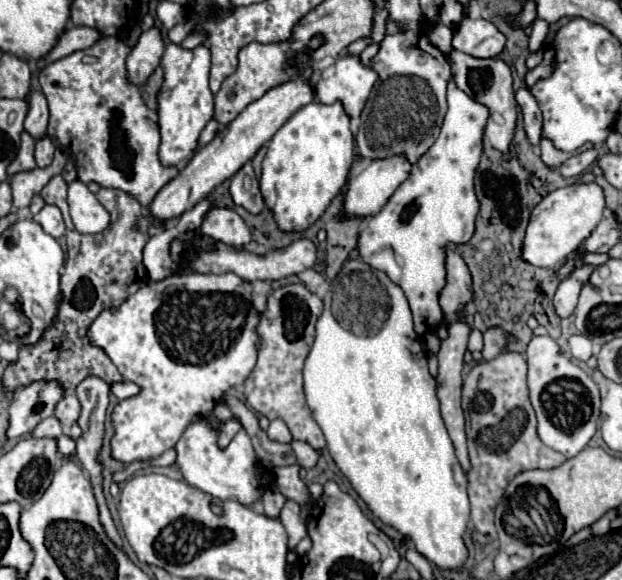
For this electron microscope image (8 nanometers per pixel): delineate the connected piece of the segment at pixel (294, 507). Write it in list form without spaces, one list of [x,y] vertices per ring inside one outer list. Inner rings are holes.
[[[288,500],[282,508],[282,524],[288,532],[288,538],[290,538],[290,550],[296,548],[296,544],[306,536],[306,526],[304,522],[300,520],[300,506],[292,500]]]

